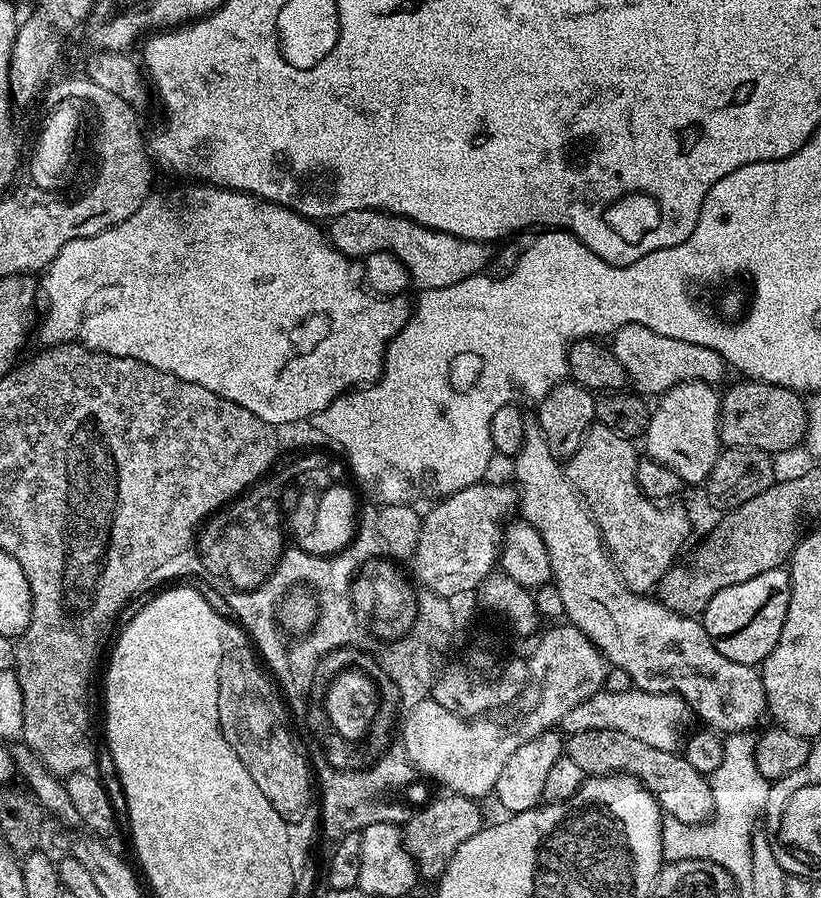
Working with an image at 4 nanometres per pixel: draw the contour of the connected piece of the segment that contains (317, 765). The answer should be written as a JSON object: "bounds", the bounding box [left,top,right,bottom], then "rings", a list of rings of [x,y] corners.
{"bounds":[310,750,418,841],"rings":[[[318,750],[313,751],[310,762],[316,779],[318,789],[318,803],[320,806],[320,830],[329,841],[340,840],[351,832],[363,832],[366,826],[386,822],[397,826],[408,823],[410,812],[400,804],[391,804],[388,795],[396,792],[399,788],[407,789],[417,779],[418,773],[413,768],[407,756],[397,754],[388,756],[384,754],[379,757],[376,765],[365,767],[363,770],[346,772],[339,767],[328,763],[328,760]]]}

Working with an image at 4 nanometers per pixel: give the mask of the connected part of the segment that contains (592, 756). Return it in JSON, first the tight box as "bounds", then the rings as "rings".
{"bounds":[565,730,713,824],"rings":[[[618,730],[580,731],[565,739],[565,755],[572,758],[587,775],[622,773],[644,784],[659,802],[661,809],[683,824],[703,824],[711,819],[713,792],[707,777],[698,774],[682,754],[655,749],[638,738]]]}

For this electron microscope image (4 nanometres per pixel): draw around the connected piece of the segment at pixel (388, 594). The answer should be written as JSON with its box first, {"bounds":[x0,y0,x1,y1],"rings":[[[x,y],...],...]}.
{"bounds":[350,558,418,641],"rings":[[[375,558],[363,563],[354,576],[350,589],[353,611],[364,619],[365,627],[382,640],[399,641],[411,633],[418,617],[418,602],[411,584],[393,561]]]}

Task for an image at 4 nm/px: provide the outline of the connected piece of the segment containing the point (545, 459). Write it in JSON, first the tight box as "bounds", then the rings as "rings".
{"bounds":[512,418,768,734],"rings":[[[528,418],[524,421],[524,441],[514,457],[512,472],[516,475],[515,487],[518,489],[519,515],[538,534],[546,544],[546,554],[552,567],[551,583],[556,585],[558,595],[562,597],[564,616],[582,634],[592,639],[599,648],[605,661],[612,668],[620,668],[632,679],[633,688],[644,692],[672,692],[681,696],[693,713],[705,720],[709,729],[721,734],[746,732],[755,729],[760,719],[765,719],[768,711],[766,694],[762,686],[759,671],[751,664],[730,662],[714,646],[710,634],[706,634],[703,623],[694,616],[680,616],[672,612],[659,599],[631,592],[625,586],[623,578],[604,546],[604,539],[592,517],[592,511],[586,506],[580,491],[573,486],[565,465],[550,454],[550,445],[542,434],[539,423]]]}

